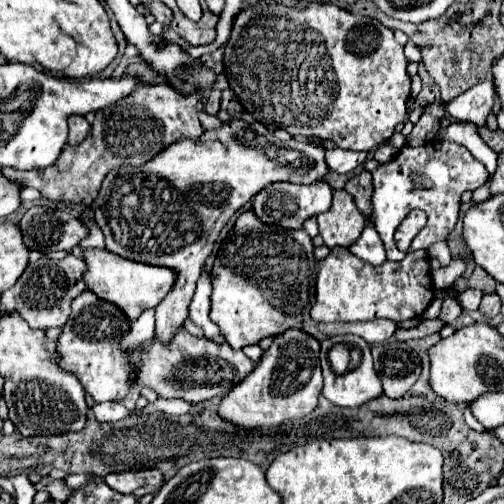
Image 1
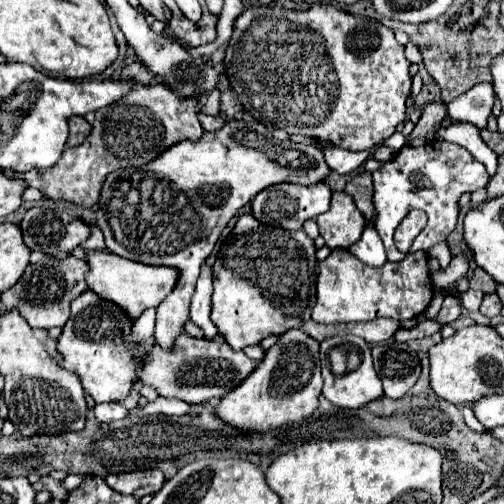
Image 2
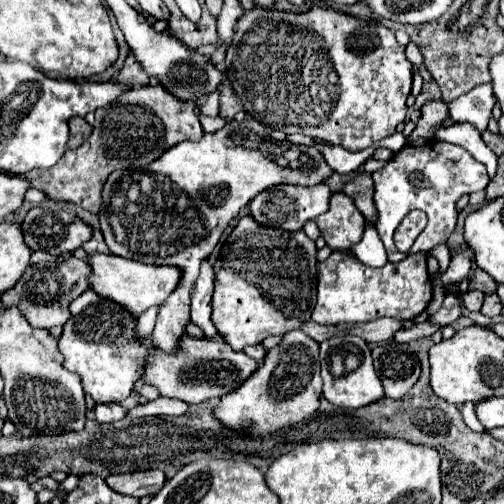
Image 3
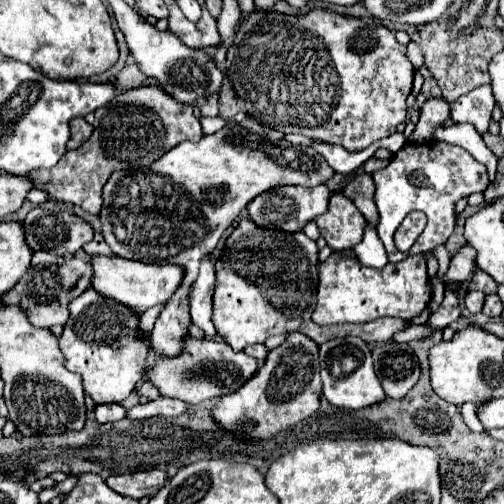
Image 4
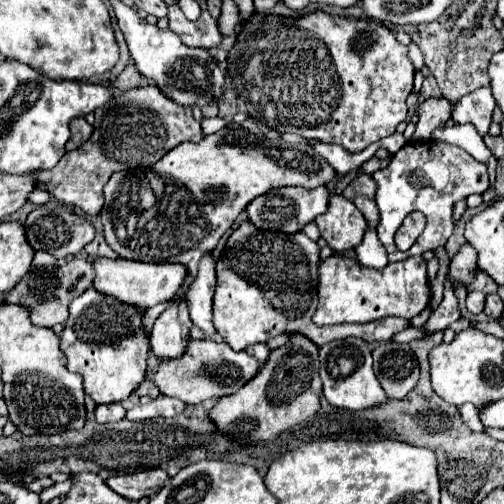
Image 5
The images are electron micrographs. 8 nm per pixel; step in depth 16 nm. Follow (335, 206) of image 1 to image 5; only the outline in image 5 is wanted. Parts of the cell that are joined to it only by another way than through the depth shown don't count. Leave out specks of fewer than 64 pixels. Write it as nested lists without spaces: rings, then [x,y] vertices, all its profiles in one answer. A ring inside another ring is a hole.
[[[332,194],[328,210],[316,218],[322,238],[334,252],[352,250],[366,232],[366,220],[362,212],[342,194]]]

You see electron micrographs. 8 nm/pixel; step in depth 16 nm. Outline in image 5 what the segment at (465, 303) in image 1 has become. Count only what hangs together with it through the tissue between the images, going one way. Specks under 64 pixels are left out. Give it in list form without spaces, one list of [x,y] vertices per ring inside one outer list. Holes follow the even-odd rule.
[[[468,292],[468,296],[466,296],[466,308],[472,314],[480,314],[484,310],[484,300],[486,300],[484,292]]]

